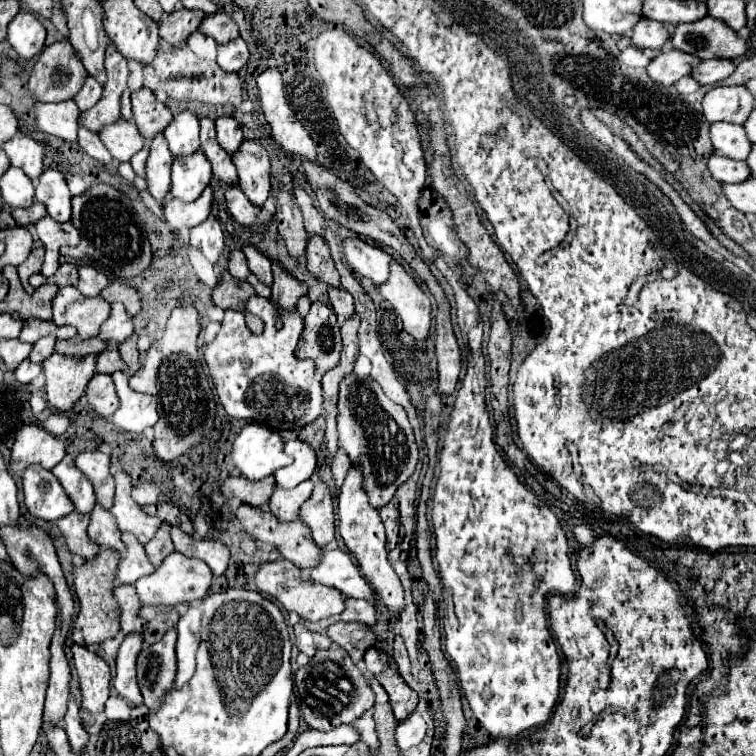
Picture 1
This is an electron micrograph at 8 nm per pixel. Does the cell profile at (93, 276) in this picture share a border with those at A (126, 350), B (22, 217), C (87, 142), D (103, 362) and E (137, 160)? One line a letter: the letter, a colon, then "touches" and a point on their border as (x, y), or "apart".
A: apart
B: apart
C: apart
D: apart
E: apart

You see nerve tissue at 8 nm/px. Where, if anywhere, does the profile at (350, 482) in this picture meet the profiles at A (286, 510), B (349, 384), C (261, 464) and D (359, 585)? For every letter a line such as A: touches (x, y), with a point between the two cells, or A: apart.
A: apart
B: touches (364, 489)
C: apart
D: touches (365, 579)

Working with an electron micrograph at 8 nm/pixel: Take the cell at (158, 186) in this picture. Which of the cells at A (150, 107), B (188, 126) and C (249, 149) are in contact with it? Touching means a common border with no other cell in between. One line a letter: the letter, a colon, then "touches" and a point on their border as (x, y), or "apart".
A: touches (155, 137)
B: touches (168, 146)
C: apart

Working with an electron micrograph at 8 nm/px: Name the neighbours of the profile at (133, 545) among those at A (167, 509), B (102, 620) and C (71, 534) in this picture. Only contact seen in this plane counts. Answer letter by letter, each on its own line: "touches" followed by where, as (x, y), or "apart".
A: apart
B: touches (117, 568)
C: apart

